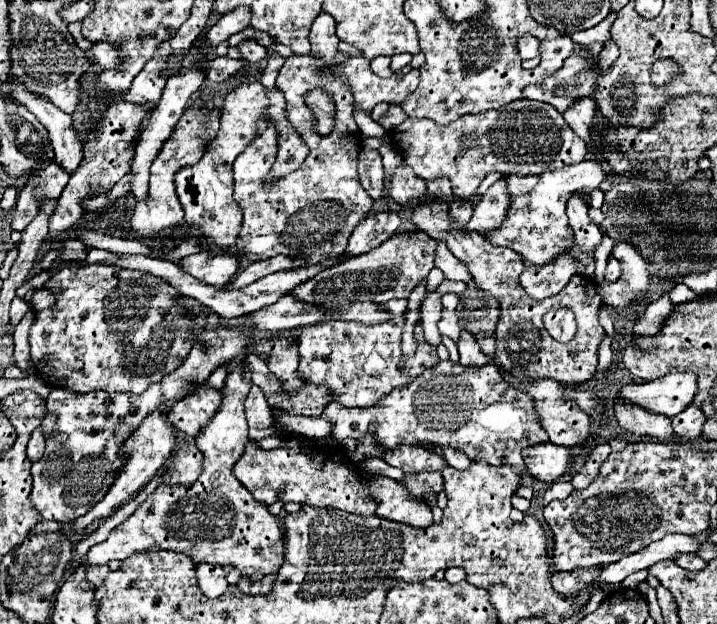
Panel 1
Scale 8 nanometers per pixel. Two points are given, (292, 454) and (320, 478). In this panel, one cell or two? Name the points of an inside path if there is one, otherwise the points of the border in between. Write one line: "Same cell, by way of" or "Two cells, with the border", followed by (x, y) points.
Same cell, by way of (306, 467)

